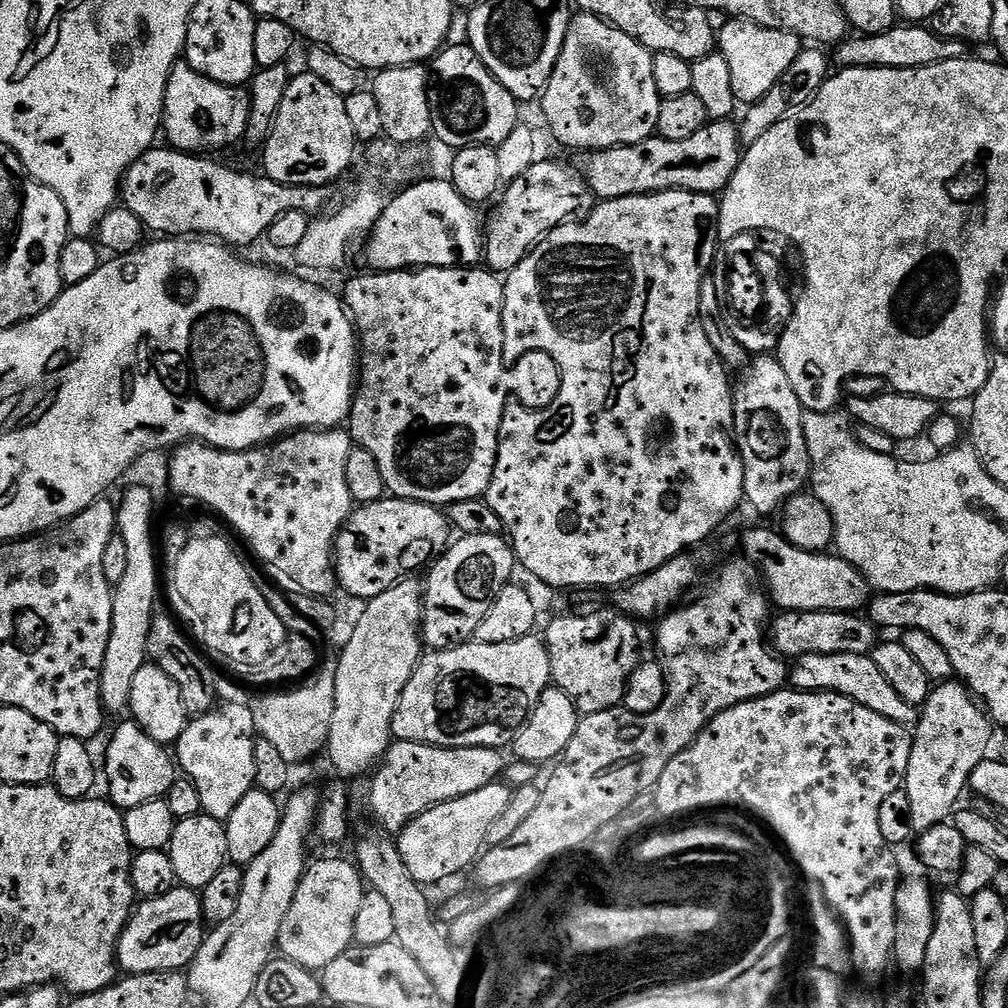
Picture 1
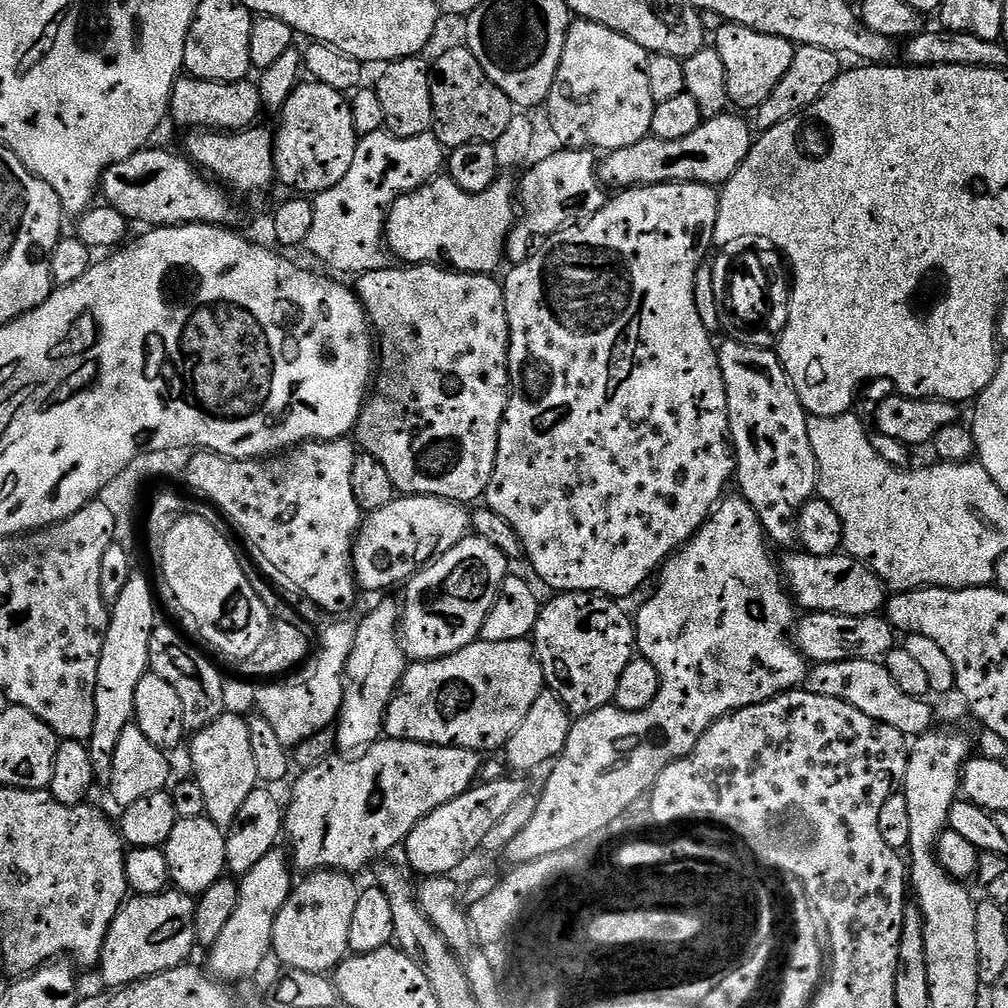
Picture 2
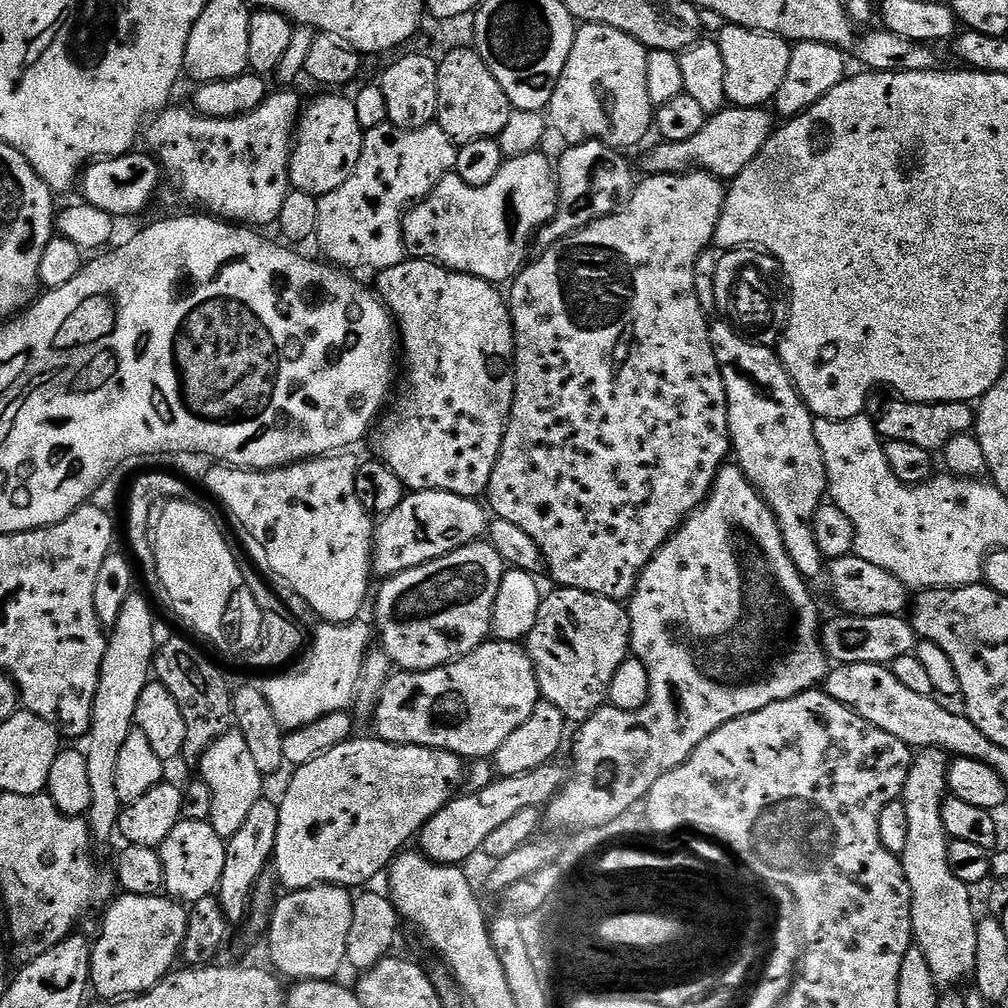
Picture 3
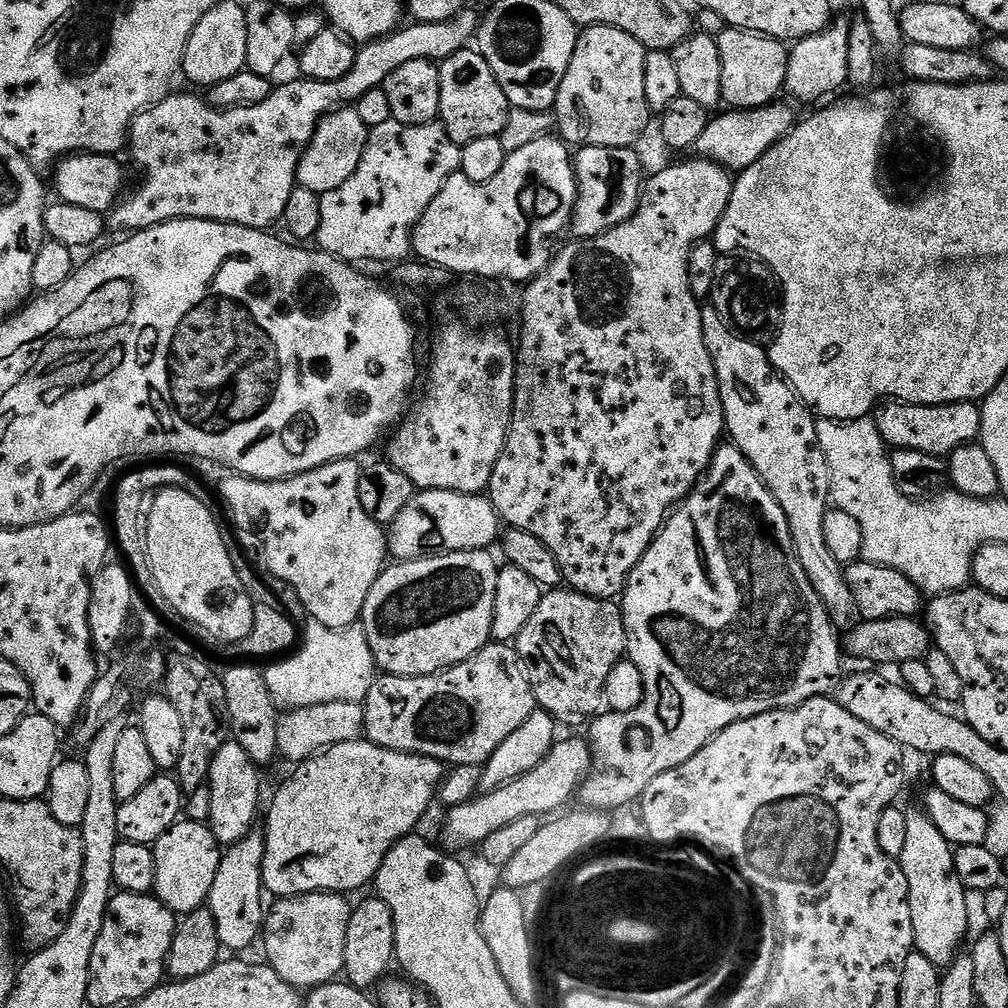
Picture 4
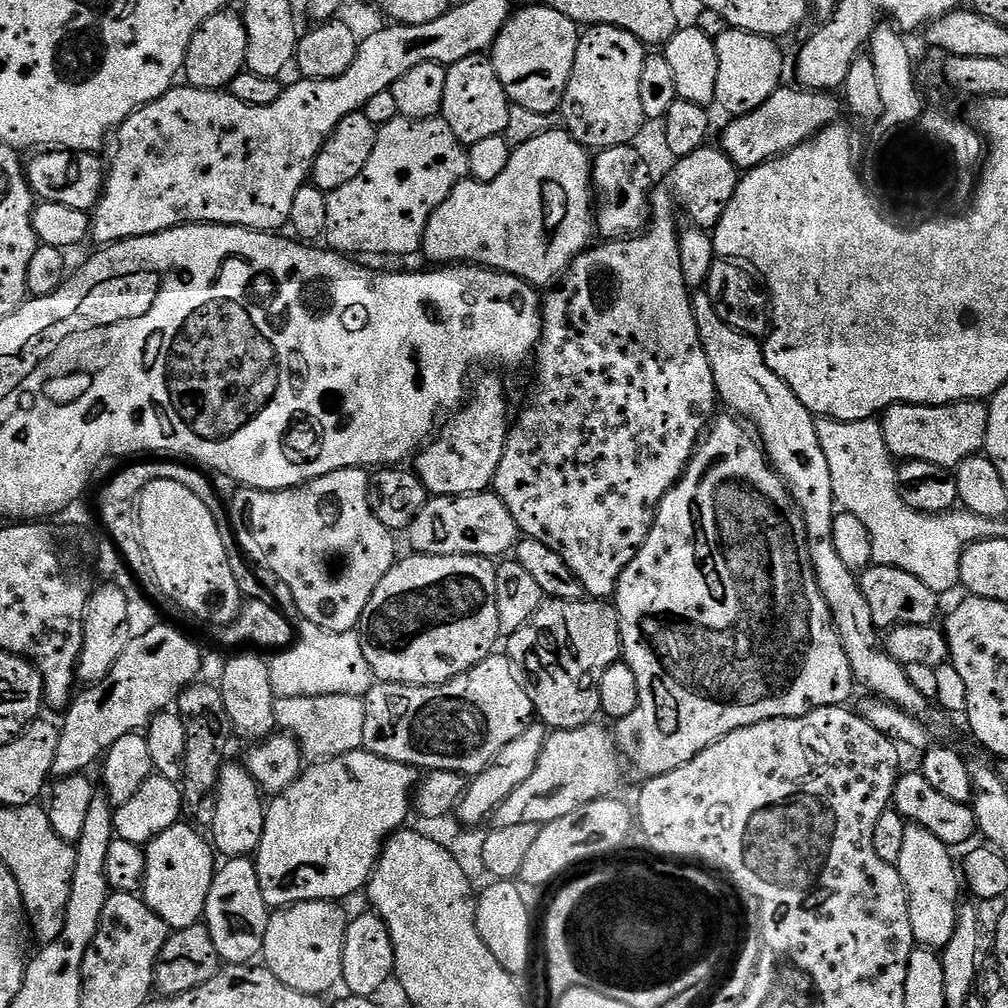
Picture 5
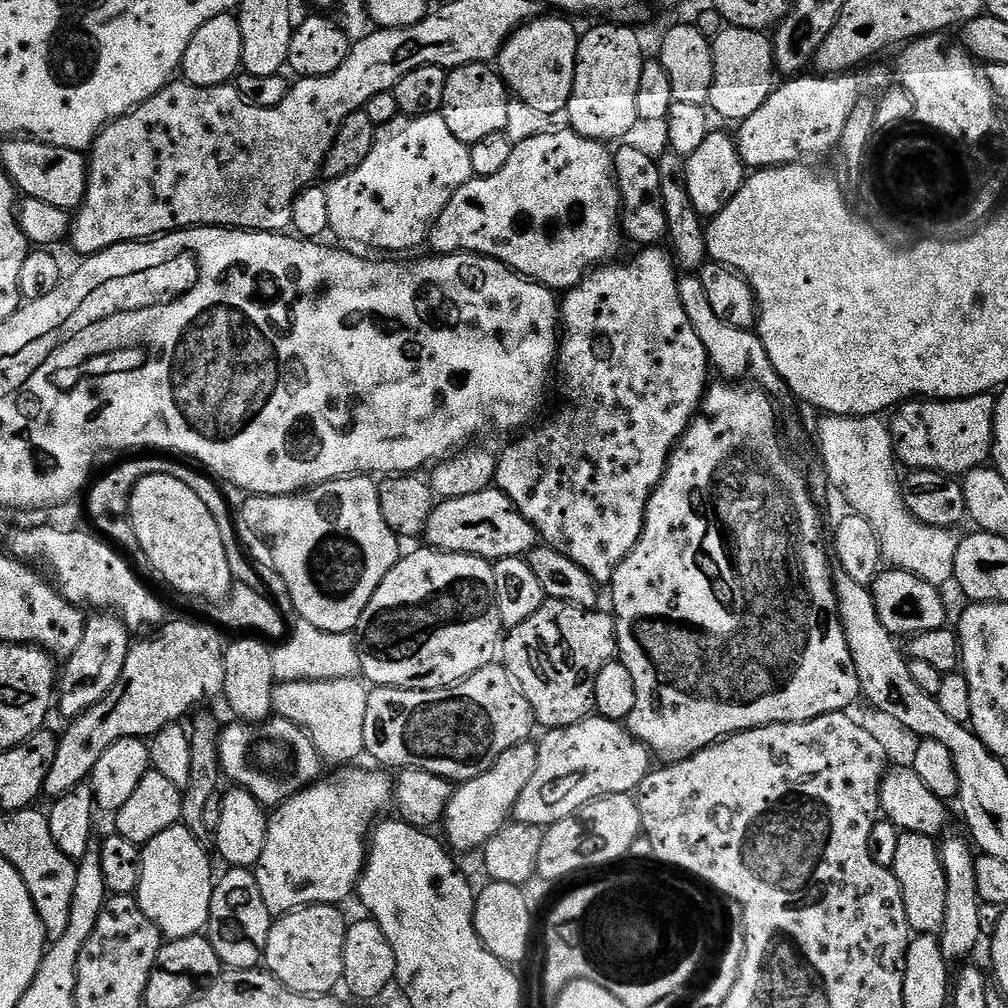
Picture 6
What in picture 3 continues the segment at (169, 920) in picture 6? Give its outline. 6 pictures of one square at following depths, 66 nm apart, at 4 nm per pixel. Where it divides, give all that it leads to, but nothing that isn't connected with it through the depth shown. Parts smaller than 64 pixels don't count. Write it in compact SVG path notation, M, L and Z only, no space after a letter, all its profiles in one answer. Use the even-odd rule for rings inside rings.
M181 818L178 826L170 830L166 842L160 844L158 851L164 871L164 892L172 899L191 906L219 889L225 869L227 843L208 821L194 822Z

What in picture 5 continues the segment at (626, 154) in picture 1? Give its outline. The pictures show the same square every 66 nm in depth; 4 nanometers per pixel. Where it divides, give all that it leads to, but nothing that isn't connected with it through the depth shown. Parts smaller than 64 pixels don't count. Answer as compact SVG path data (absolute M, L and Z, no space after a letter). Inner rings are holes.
M782 86L770 99L762 102L758 110L729 119L729 124L718 140L719 147L736 163L737 169L754 168L758 162L783 156L785 152L817 136L830 124L837 104L837 97L826 92L813 92L799 86Z

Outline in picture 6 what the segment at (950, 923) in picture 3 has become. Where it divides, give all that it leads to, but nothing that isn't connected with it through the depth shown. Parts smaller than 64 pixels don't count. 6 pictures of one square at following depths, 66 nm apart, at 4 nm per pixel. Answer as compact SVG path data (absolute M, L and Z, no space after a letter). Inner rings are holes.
M901 832L892 871L902 886L902 902L906 906L909 929L916 934L939 933L946 918L946 870L942 870L940 844L930 836Z

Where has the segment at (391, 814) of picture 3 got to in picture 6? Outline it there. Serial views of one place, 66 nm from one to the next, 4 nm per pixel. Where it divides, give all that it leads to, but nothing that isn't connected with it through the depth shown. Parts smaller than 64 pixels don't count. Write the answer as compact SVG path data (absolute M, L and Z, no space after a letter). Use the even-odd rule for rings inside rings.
M360 766L337 767L333 776L325 775L307 788L293 792L283 804L275 805L269 815L266 850L262 850L262 858L254 873L262 900L272 914L292 912L306 904L340 906L351 892L353 895L357 891L360 875L364 873L364 861L368 859L370 833L384 814L380 812L393 807L394 780L387 771L371 772L368 768L356 767Z

